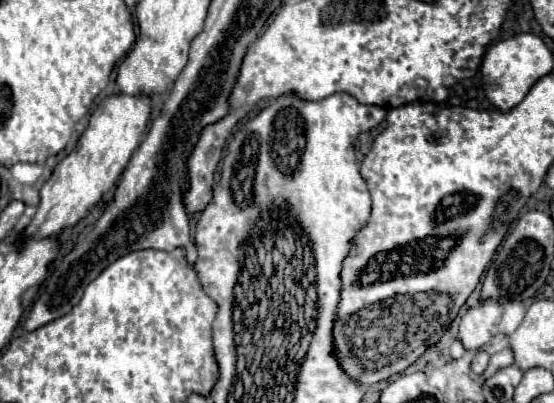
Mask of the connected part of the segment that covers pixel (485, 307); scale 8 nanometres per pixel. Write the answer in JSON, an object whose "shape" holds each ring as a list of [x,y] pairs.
{"shape":[[[482,299],[470,307],[460,321],[460,341],[466,349],[480,349],[494,333],[502,317],[502,305],[496,299]]]}

